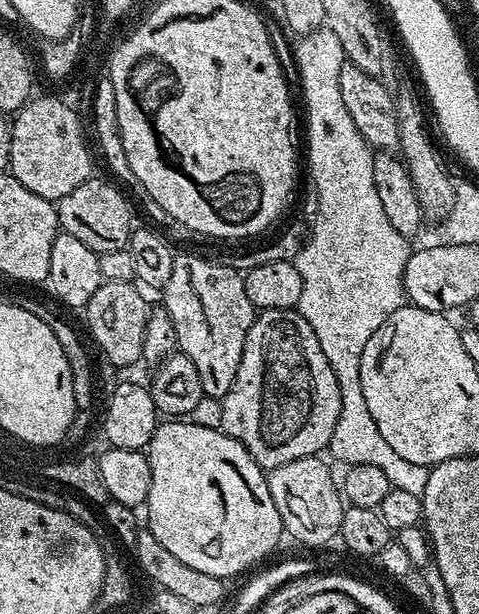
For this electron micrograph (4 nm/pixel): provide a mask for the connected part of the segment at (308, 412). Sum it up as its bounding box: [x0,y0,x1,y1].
[221,309,340,472]

